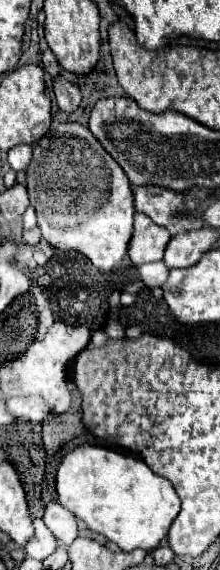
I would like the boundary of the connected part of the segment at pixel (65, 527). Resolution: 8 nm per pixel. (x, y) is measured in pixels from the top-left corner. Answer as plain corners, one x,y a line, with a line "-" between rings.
48,503
44,513
46,513
44,523
48,525
48,529
54,533
54,537
62,545
68,547
78,537
76,517
68,509
64,509
60,503

